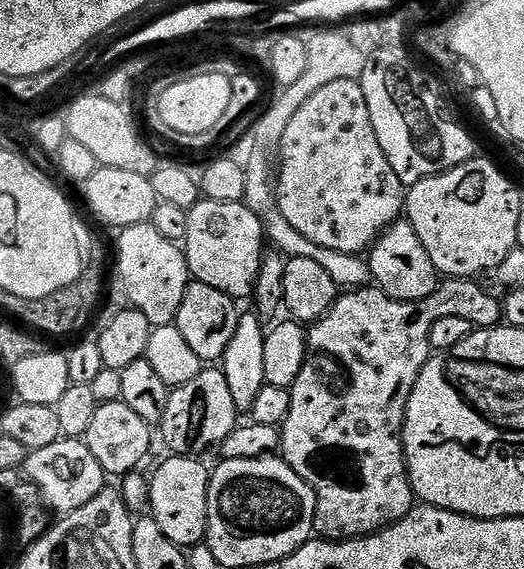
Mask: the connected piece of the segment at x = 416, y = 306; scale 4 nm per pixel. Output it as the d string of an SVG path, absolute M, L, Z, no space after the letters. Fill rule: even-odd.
M447 278L439 285L432 296L424 300L398 300L389 298L378 286L368 286L347 290L336 300L326 315L310 325L307 332L307 357L305 366L301 366L301 374L297 374L297 382L293 382L289 414L281 425L279 446L282 460L298 474L307 485L315 490L315 532L324 540L342 542L364 536L374 536L385 528L391 527L398 520L404 520L412 508L416 507L417 497L411 489L411 479L407 473L407 460L403 456L403 423L407 413L407 403L413 394L413 386L417 382L419 372L427 365L433 355L431 346L431 328L441 322L441 318L465 318L472 323L475 330L480 328L498 328L504 319L500 297L486 292L475 278Z

